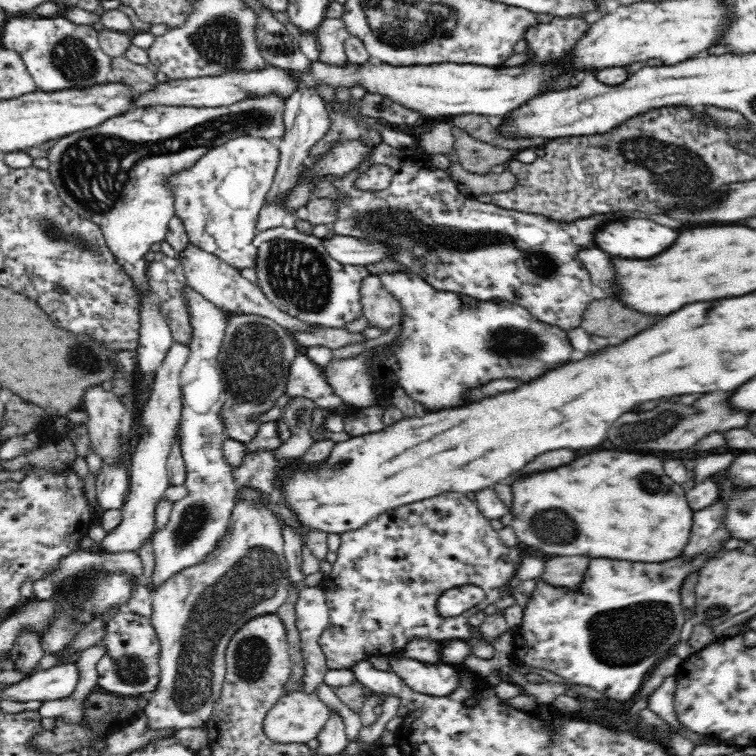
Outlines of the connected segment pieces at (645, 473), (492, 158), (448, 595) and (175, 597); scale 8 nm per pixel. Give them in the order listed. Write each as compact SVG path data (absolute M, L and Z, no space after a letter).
M602 450L582 456L562 468L516 478L512 482L509 510L513 516L511 527L521 547L538 548L548 557L592 556L630 562L666 562L680 556L690 538L693 512L688 506L686 492L666 476L663 460L664 457L655 454L640 456Z
M452 127L453 150L464 170L486 174L496 164L506 164L515 158L517 151L500 148L471 137L465 130Z
M462 585L443 592L438 598L438 613L453 617L464 614L486 598L486 593L476 585Z
M242 490L236 492L234 495L234 502L236 506L233 508L228 528L224 538L218 542L218 546L214 547L212 552L206 555L206 558L201 563L193 564L175 575L170 576L168 580L165 580L155 593L152 593L152 607L153 613L150 621L154 625L158 638L160 639L160 682L158 682L158 688L154 692L150 692L146 695L148 699L148 705L145 707L145 714L147 717L147 729L151 732L160 732L160 730L171 730L171 732L178 732L184 728L200 728L204 727L207 720L212 715L214 707L218 698L220 698L221 688L225 682L225 650L229 640L234 636L234 633L249 620L252 620L255 616L265 615L270 613L276 613L276 610L286 602L286 598L290 596L289 580L288 580L288 567L285 557L285 543L283 540L283 530L285 529L285 522L281 518L281 515L277 512L274 513L272 505L270 504L271 496L268 492L256 492L255 490Z

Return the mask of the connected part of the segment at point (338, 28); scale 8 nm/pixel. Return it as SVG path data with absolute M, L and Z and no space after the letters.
M325 18L318 26L315 33L318 48L320 49L319 60L327 64L344 64L348 62L345 53L344 41L349 37L349 32L341 18Z

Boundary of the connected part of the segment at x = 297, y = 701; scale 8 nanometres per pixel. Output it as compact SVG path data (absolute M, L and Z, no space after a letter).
M300 690L284 695L268 710L263 720L264 734L274 744L307 744L316 739L317 734L330 718L331 710L322 704L316 694L306 694Z

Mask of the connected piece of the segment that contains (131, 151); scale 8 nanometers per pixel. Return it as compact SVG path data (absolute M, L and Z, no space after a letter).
M262 96L244 102L236 102L232 106L216 106L216 108L194 108L192 106L156 105L132 108L122 116L114 116L96 128L88 128L84 132L74 132L54 141L47 150L49 160L47 168L50 182L55 186L62 202L73 210L82 220L97 224L104 235L116 264L122 266L122 272L130 277L136 295L138 295L138 344L136 351L136 370L130 376L132 389L138 396L140 411L151 400L154 378L162 364L170 345L173 344L172 332L161 305L147 281L146 254L154 244L165 240L169 220L175 216L174 199L165 184L165 178L183 168L193 165L203 154L218 148L227 140L237 136L254 136L273 141L282 138L285 124L283 114L278 111L280 102L286 100L281 96Z

